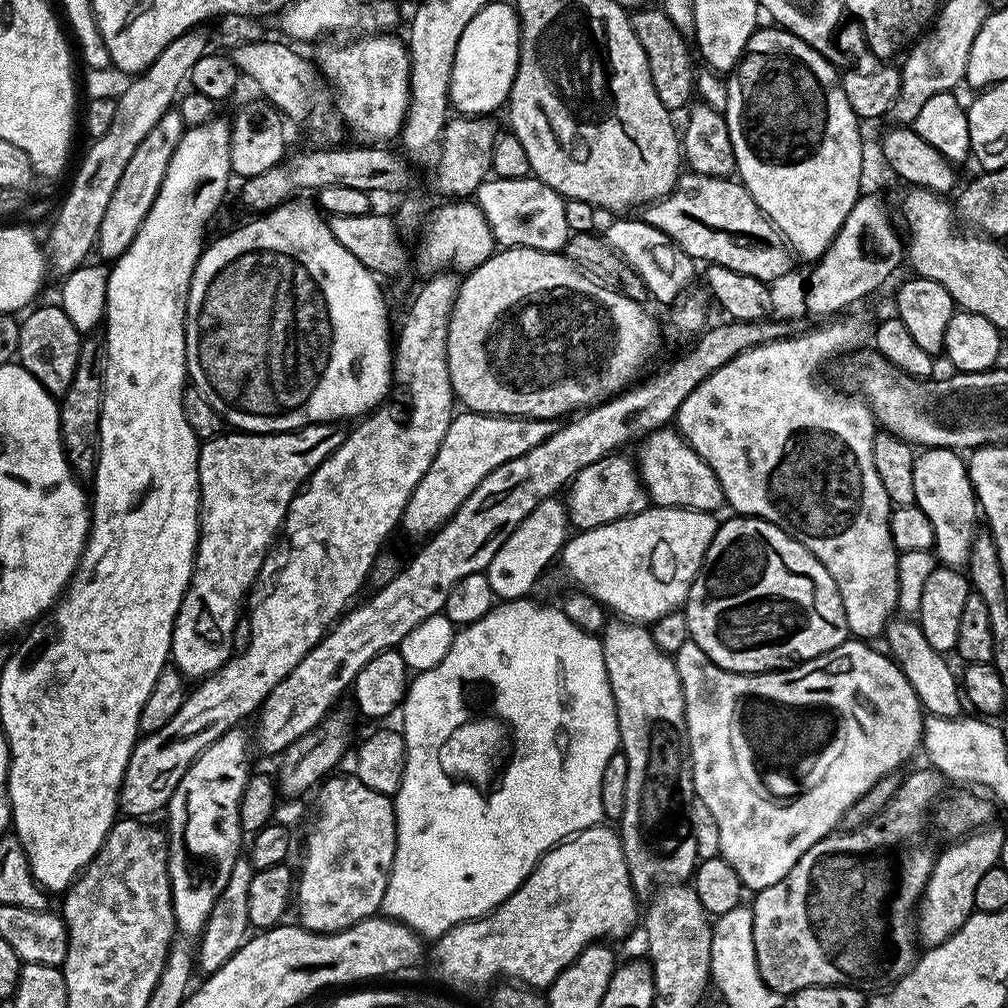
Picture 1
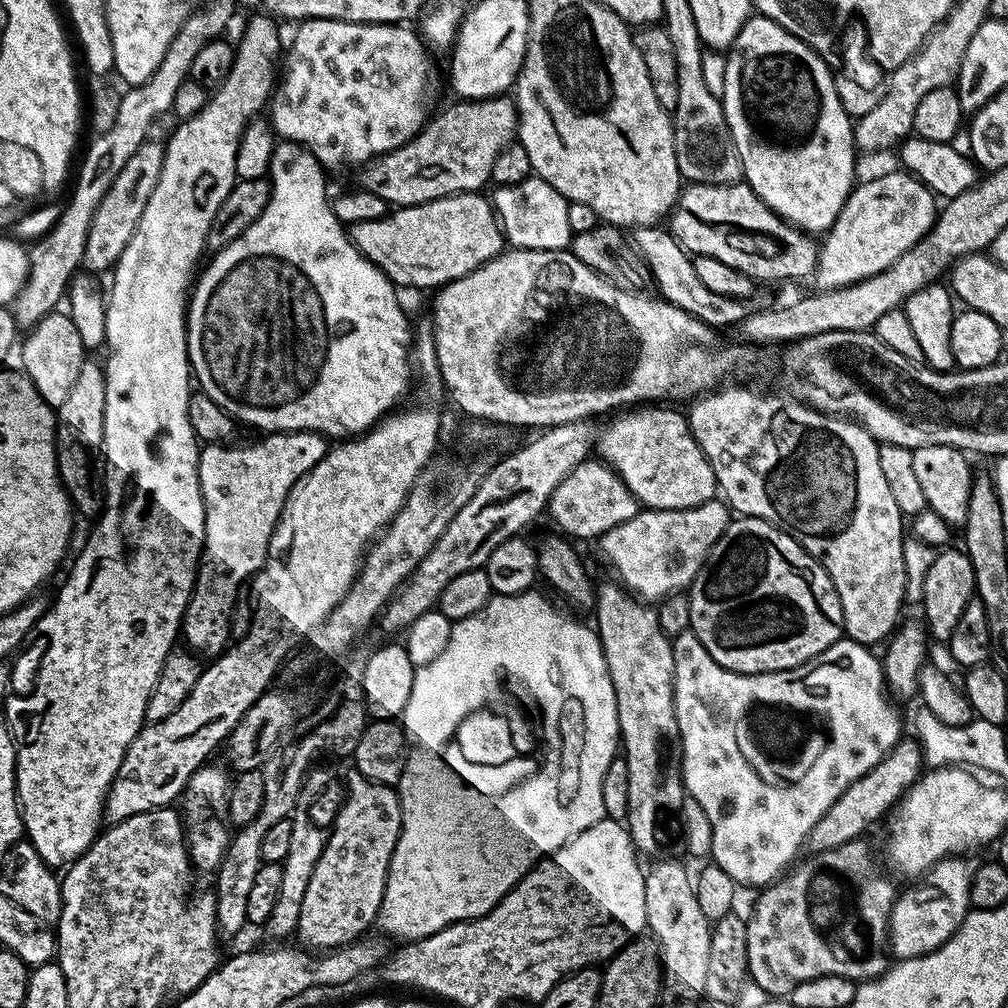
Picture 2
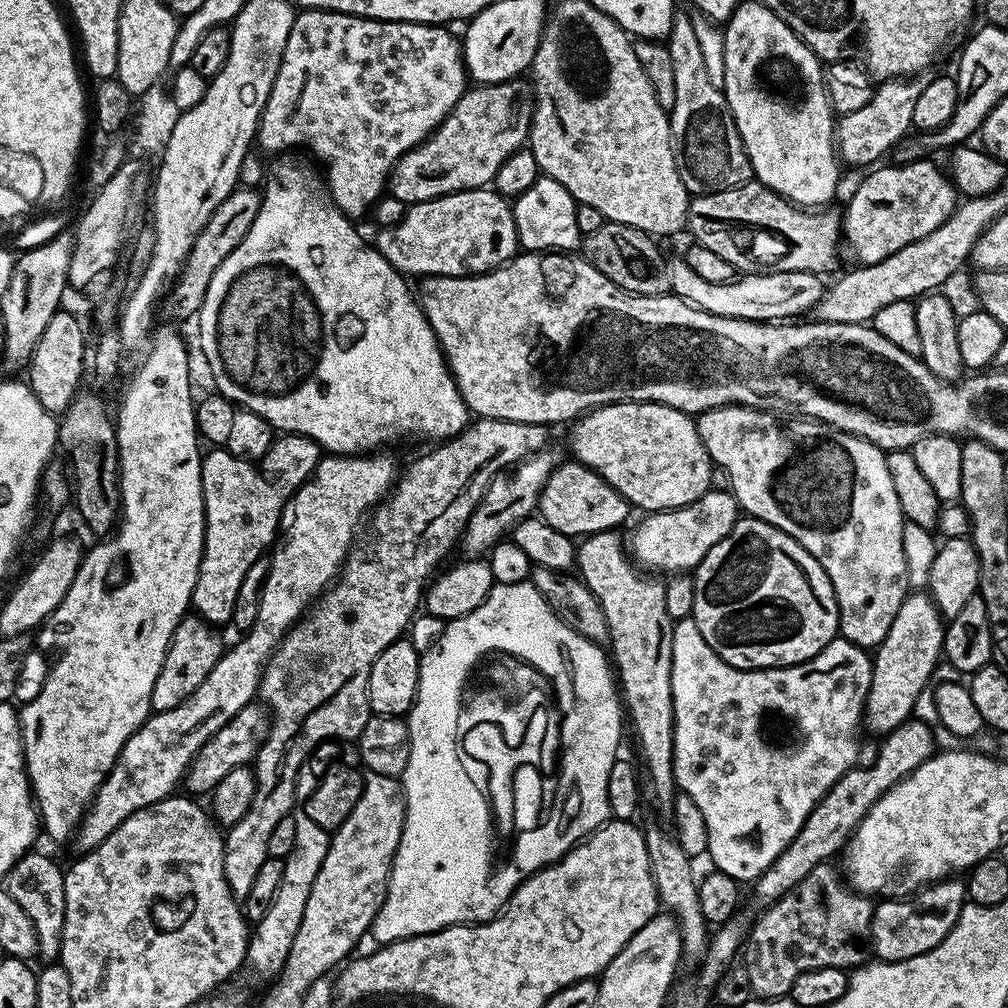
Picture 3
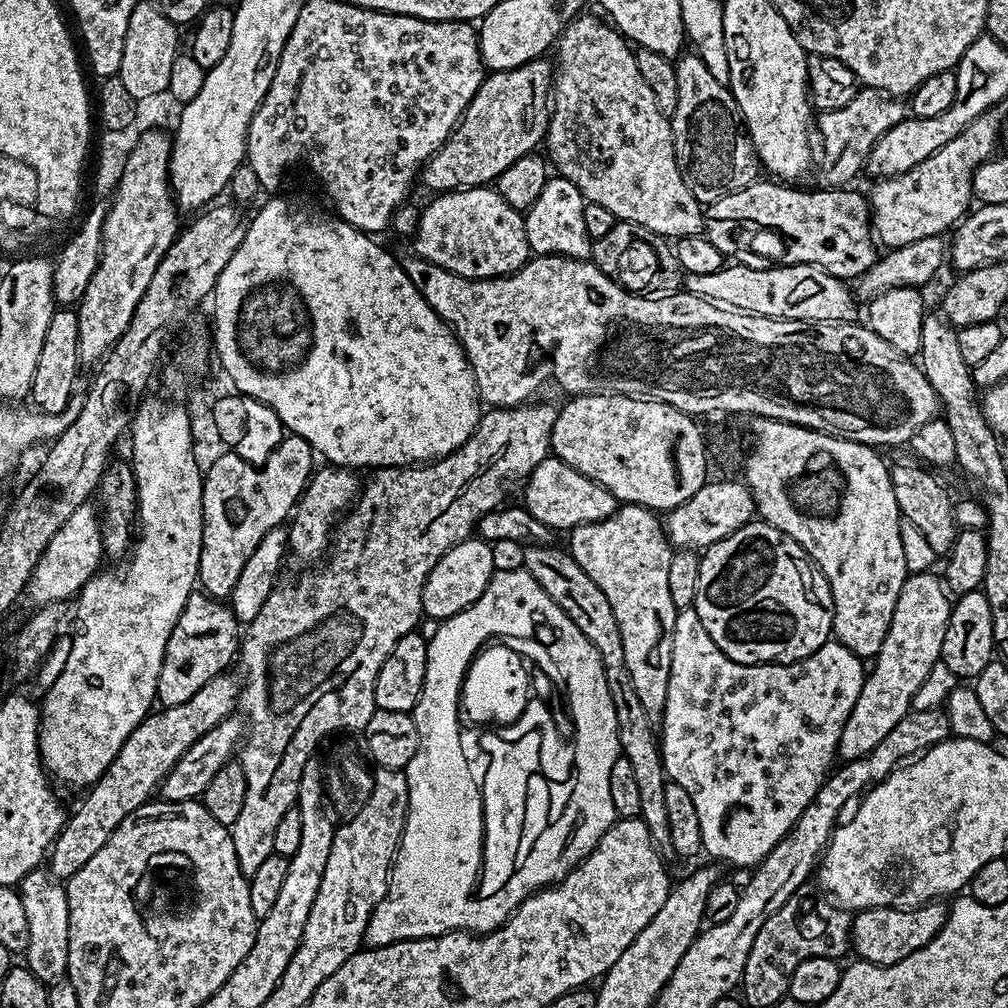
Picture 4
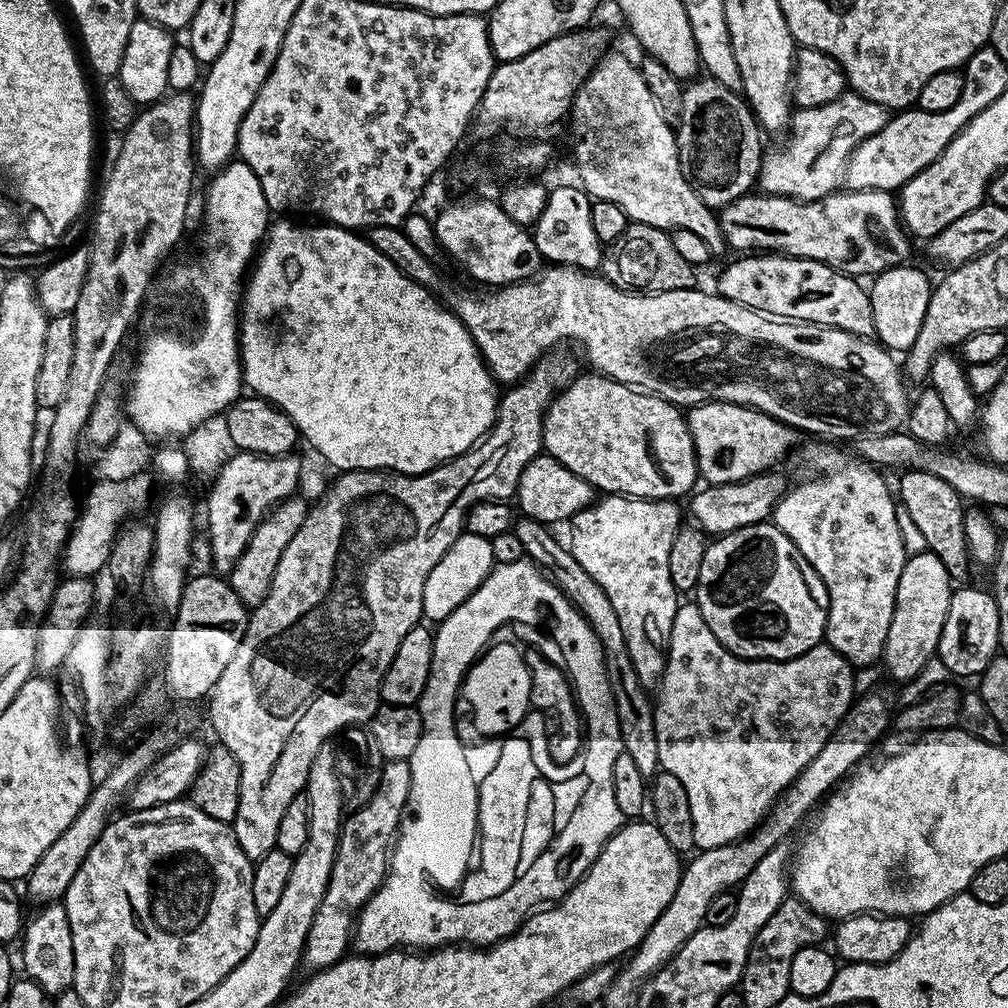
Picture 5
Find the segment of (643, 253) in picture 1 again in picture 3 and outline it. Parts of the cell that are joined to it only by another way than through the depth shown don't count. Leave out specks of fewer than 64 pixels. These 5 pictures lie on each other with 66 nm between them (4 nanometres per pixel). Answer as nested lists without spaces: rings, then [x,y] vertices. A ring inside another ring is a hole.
[[[676,258],[676,261],[673,259],[669,263],[669,272],[673,295],[682,297],[708,313],[760,323],[799,317],[796,315],[816,307],[826,291],[825,285],[822,286],[823,279],[817,273],[806,271],[768,270],[766,274],[748,272],[729,283],[710,283],[694,273],[682,258]]]

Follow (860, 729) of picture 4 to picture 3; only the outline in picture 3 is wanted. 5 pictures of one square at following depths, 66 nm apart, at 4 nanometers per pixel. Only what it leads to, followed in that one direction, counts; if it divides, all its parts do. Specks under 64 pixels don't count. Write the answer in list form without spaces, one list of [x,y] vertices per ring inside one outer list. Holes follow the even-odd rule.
[[[909,591],[902,606],[898,606],[898,614],[894,614],[894,623],[891,624],[890,630],[886,630],[886,638],[875,649],[868,697],[864,699],[863,727],[868,727],[872,732],[887,734],[913,715],[918,696],[929,687],[933,672],[942,660],[945,627],[946,621],[936,609],[936,604],[927,591]]]

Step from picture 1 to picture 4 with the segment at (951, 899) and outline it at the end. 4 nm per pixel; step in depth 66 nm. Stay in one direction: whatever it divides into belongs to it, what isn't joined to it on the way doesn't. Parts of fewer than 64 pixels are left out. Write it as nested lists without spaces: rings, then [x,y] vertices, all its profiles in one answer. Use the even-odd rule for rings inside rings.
[[[929,902],[919,908],[862,908],[852,916],[851,951],[871,964],[890,966],[902,962],[914,950],[922,950],[942,930],[948,917],[949,905]]]

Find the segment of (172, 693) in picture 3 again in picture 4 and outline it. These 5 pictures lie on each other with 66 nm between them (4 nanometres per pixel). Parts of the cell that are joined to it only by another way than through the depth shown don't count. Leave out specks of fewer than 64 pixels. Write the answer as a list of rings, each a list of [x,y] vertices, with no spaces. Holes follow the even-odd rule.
[[[193,590],[166,642],[166,654],[158,674],[156,700],[169,708],[182,706],[182,702],[194,698],[194,694],[198,694],[206,682],[221,675],[231,660],[233,663],[241,636],[241,625],[227,603],[216,600],[203,590]]]

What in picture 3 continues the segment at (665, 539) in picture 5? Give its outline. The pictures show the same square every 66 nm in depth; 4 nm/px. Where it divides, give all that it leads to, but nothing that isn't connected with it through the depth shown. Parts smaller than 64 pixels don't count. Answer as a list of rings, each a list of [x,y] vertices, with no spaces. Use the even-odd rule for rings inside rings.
[[[613,530],[583,537],[576,550],[576,568],[579,578],[593,592],[594,598],[601,604],[602,614],[605,615],[606,626],[609,628],[610,647],[612,646],[610,660],[615,668],[614,676],[622,693],[622,704],[626,709],[627,719],[628,716],[632,719],[632,732],[636,735],[637,746],[640,747],[639,763],[642,765],[643,775],[648,775],[646,788],[652,791],[654,799],[661,800],[664,806],[668,806],[671,805],[672,797],[678,791],[674,778],[674,710],[672,709],[672,625],[674,621],[666,610],[665,581],[652,574],[639,576],[636,573],[637,565],[630,559],[625,541],[624,544],[620,541],[620,534],[619,531]]]

